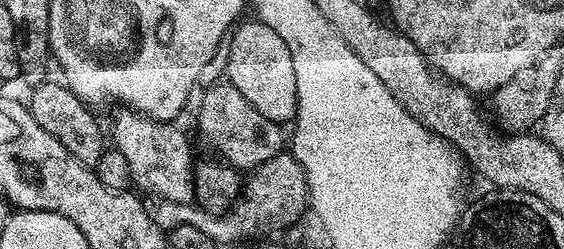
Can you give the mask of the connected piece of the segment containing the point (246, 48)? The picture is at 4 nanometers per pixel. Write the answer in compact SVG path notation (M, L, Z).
M245 21L229 34L230 50L224 70L225 76L229 84L234 85L239 94L244 95L244 99L248 99L251 107L262 117L266 117L270 122L289 122L297 114L298 97L295 95L296 67L292 67L288 47L284 39L280 39L280 35L276 35L276 31L272 31L272 27L268 27L263 21Z

